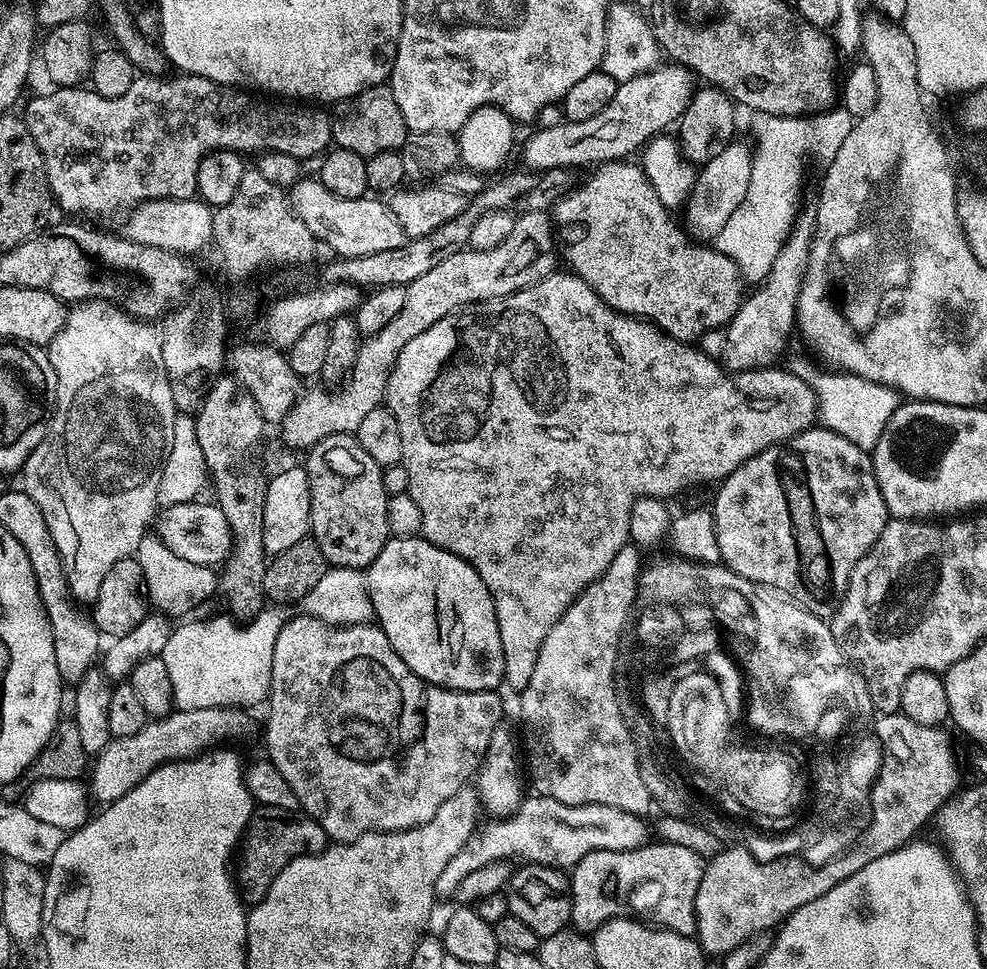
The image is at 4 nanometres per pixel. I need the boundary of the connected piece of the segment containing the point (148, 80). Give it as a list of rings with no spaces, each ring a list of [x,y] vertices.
[[[172,74],[167,78],[159,76],[137,75],[132,81],[130,90],[116,98],[106,98],[98,94],[88,86],[77,86],[74,88],[53,87],[53,92],[45,96],[36,96],[22,111],[22,119],[34,134],[34,142],[44,159],[44,169],[48,175],[48,187],[52,190],[55,203],[60,204],[68,212],[104,212],[107,208],[116,208],[123,202],[124,196],[140,196],[136,198],[192,198],[197,195],[196,179],[198,178],[198,166],[202,158],[213,150],[245,150],[244,148],[256,148],[267,152],[285,152],[294,159],[307,162],[311,156],[319,157],[329,151],[333,143],[332,122],[327,111],[319,112],[319,107],[305,106],[300,102],[277,102],[272,98],[260,98],[255,100],[253,93],[248,90],[241,90],[236,86],[225,86],[215,84],[213,80],[207,80],[201,76],[189,76],[187,74]]]

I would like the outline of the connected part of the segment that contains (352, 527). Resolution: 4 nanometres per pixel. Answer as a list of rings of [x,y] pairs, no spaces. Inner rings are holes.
[[[343,432],[319,440],[307,449],[306,467],[310,478],[311,539],[322,550],[325,561],[338,568],[367,569],[378,558],[382,546],[390,539],[388,531],[388,491],[382,482],[382,465],[374,462],[356,441],[355,435]]]

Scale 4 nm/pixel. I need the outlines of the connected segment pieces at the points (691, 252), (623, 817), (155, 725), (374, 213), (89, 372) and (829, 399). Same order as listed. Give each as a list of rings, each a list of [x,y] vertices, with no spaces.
[[[604,162],[595,169],[596,172],[589,178],[585,184],[577,183],[575,187],[569,191],[568,195],[560,197],[554,205],[554,224],[558,229],[559,239],[562,241],[562,256],[569,260],[571,271],[575,275],[585,280],[591,288],[597,292],[603,300],[618,312],[627,312],[631,315],[641,317],[660,329],[661,332],[667,332],[668,335],[674,337],[675,340],[685,342],[695,341],[695,336],[703,334],[707,328],[716,328],[727,325],[732,315],[740,308],[742,293],[740,293],[740,284],[742,285],[742,277],[740,271],[736,268],[736,263],[730,258],[726,258],[726,254],[716,251],[715,247],[705,246],[700,242],[691,242],[690,236],[683,227],[676,225],[673,213],[662,202],[662,198],[658,198],[658,194],[654,190],[654,186],[648,181],[648,176],[644,173],[643,167],[639,163],[628,164],[632,162]]]
[[[529,795],[518,806],[513,816],[493,819],[492,824],[481,827],[446,862],[436,883],[437,897],[455,897],[458,886],[473,870],[479,870],[495,860],[509,861],[512,856],[521,856],[521,861],[533,864],[549,864],[552,868],[571,870],[586,854],[598,850],[634,850],[649,843],[649,821],[643,816],[635,816],[614,806],[583,804],[570,806],[549,796]]]
[[[229,707],[229,708],[203,708],[202,710],[186,710],[185,712],[181,712],[179,710],[173,710],[168,713],[166,716],[162,716],[159,718],[152,718],[149,719],[148,723],[144,725],[144,728],[142,730],[138,730],[138,734],[130,734],[126,738],[113,738],[112,741],[110,741],[106,747],[103,748],[99,752],[99,754],[95,757],[94,763],[91,765],[90,768],[90,776],[92,772],[92,784],[90,783],[90,790],[91,793],[96,796],[101,801],[99,802],[101,805],[107,806],[110,804],[113,804],[115,800],[118,798],[122,798],[122,794],[126,794],[128,791],[130,791],[131,788],[134,786],[138,786],[138,782],[142,782],[146,779],[147,776],[150,775],[152,771],[156,768],[160,768],[164,764],[171,764],[173,760],[191,760],[211,749],[213,747],[212,744],[215,742],[215,740],[228,740],[231,738],[231,736],[236,736],[239,734],[240,731],[244,728],[244,716],[242,713],[243,711],[237,710],[235,707]]]
[[[300,178],[290,188],[292,211],[312,232],[315,239],[330,242],[334,246],[337,257],[365,256],[378,250],[394,250],[394,246],[402,246],[406,239],[402,226],[398,226],[398,218],[389,210],[387,203],[380,198],[368,200],[361,198],[338,198],[322,186],[319,178]]]
[[[91,298],[77,303],[76,308],[67,313],[64,325],[58,334],[46,346],[50,366],[54,366],[56,375],[56,403],[50,412],[50,419],[46,424],[44,439],[40,441],[31,454],[26,458],[22,469],[24,484],[22,490],[38,502],[38,510],[42,510],[42,518],[46,518],[46,526],[50,526],[50,535],[54,537],[54,546],[58,546],[62,566],[66,570],[68,585],[72,591],[72,599],[84,606],[91,606],[98,598],[98,589],[102,586],[102,578],[112,569],[114,562],[135,557],[138,542],[149,531],[150,523],[157,515],[158,493],[160,479],[166,458],[170,454],[170,442],[174,442],[174,422],[178,409],[174,396],[170,390],[170,382],[166,374],[166,366],[162,362],[162,346],[157,329],[151,323],[129,315],[119,304],[109,302],[103,298]]]
[[[812,364],[802,369],[804,379],[816,395],[819,423],[831,432],[842,434],[842,438],[850,438],[850,442],[854,442],[854,446],[864,452],[871,453],[872,448],[878,446],[878,438],[882,438],[882,430],[886,430],[886,422],[890,422],[890,414],[894,414],[894,410],[902,402],[901,393],[885,384],[851,376],[849,372],[823,371],[819,372]]]

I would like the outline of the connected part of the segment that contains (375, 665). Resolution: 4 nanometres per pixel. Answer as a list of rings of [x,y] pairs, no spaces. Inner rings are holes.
[[[310,614],[293,615],[282,626],[282,630],[278,630],[278,642],[274,642],[274,658],[272,659],[272,677],[270,678],[270,690],[268,691],[268,699],[266,701],[266,709],[268,708],[268,725],[264,728],[264,744],[268,747],[266,752],[267,759],[278,770],[278,774],[282,774],[282,778],[286,778],[290,788],[294,790],[294,794],[298,798],[300,808],[304,815],[308,816],[314,822],[318,822],[318,826],[322,826],[322,830],[328,835],[329,841],[347,842],[357,840],[362,834],[367,832],[401,832],[407,828],[413,828],[419,824],[430,822],[430,818],[434,818],[434,814],[438,810],[438,806],[442,806],[442,802],[446,802],[446,798],[454,798],[454,794],[458,794],[458,790],[465,787],[479,773],[480,765],[484,763],[484,755],[490,746],[490,738],[494,734],[494,730],[501,727],[504,716],[504,704],[500,701],[500,692],[493,690],[491,692],[455,692],[449,688],[439,688],[437,684],[427,684],[422,678],[418,678],[418,674],[414,674],[414,670],[410,670],[410,666],[406,666],[406,662],[402,662],[402,658],[398,658],[398,654],[394,650],[394,646],[390,646],[390,638],[386,638],[386,634],[375,623],[366,624],[349,624],[347,626],[329,626],[323,624],[321,620],[316,619]]]

